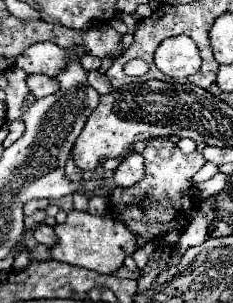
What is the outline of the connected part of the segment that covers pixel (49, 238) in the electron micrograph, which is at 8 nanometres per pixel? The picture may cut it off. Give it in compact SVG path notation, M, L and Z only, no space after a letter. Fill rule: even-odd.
M40 223L40 225L34 229L34 239L36 239L38 243L42 243L42 245L50 247L50 245L54 245L54 241L56 241L56 235L54 235L54 229L52 229L50 225L46 225L46 223Z

